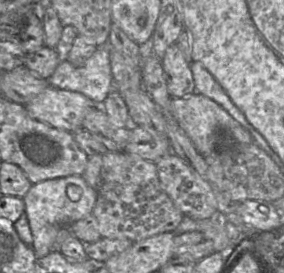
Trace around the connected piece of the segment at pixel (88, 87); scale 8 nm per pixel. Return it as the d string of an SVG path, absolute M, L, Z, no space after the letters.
M109 42L97 47L95 53L81 67L73 66L62 57L47 81L50 86L81 93L95 104L102 104L114 89Z

